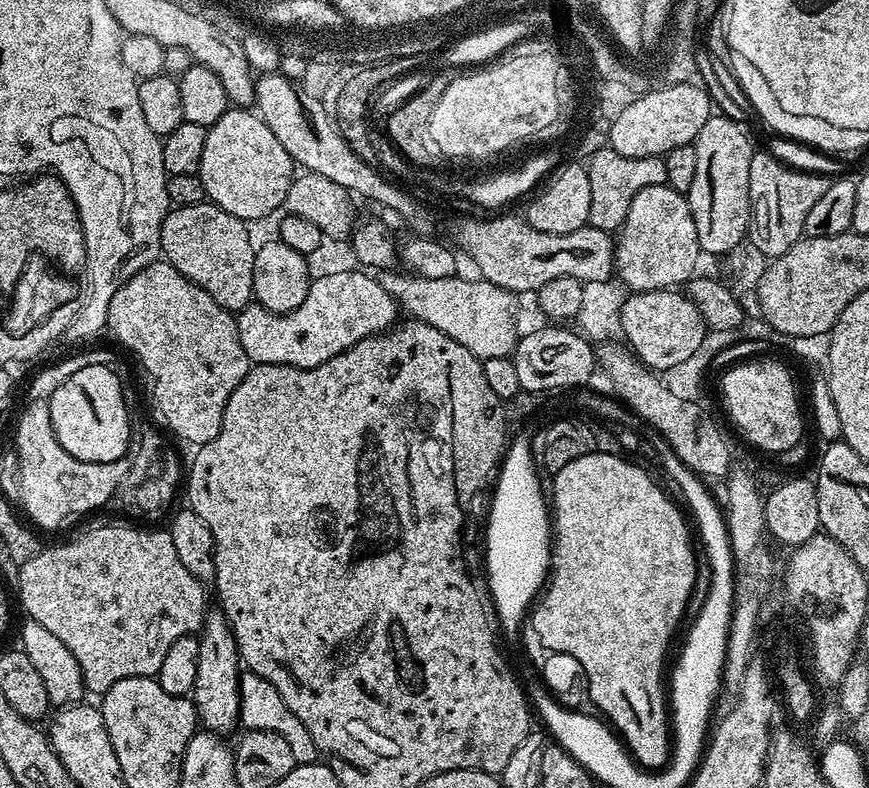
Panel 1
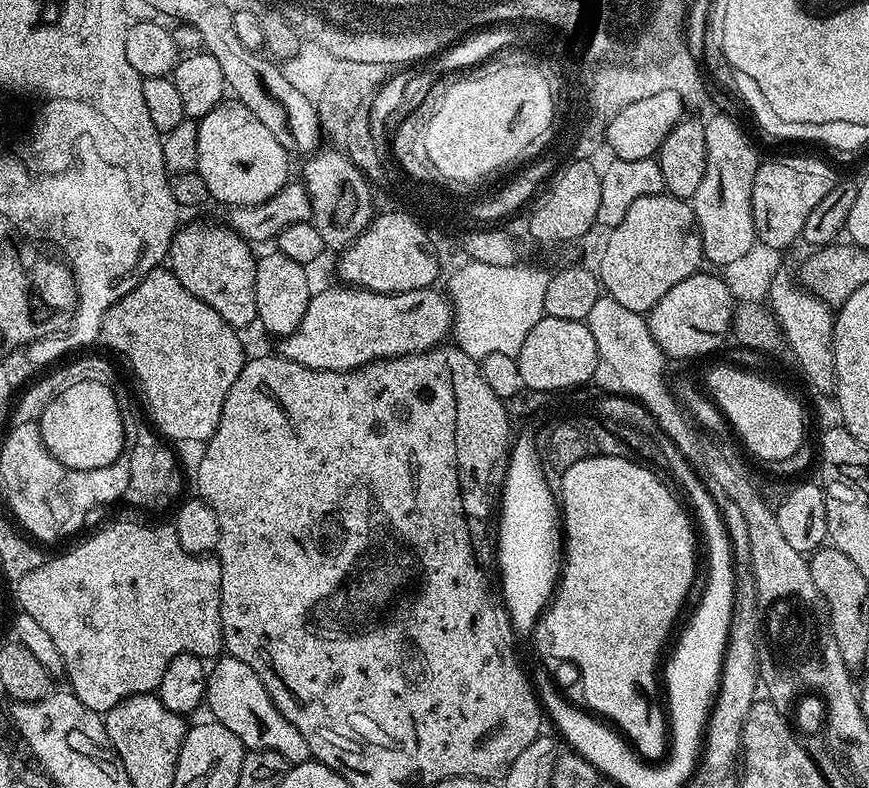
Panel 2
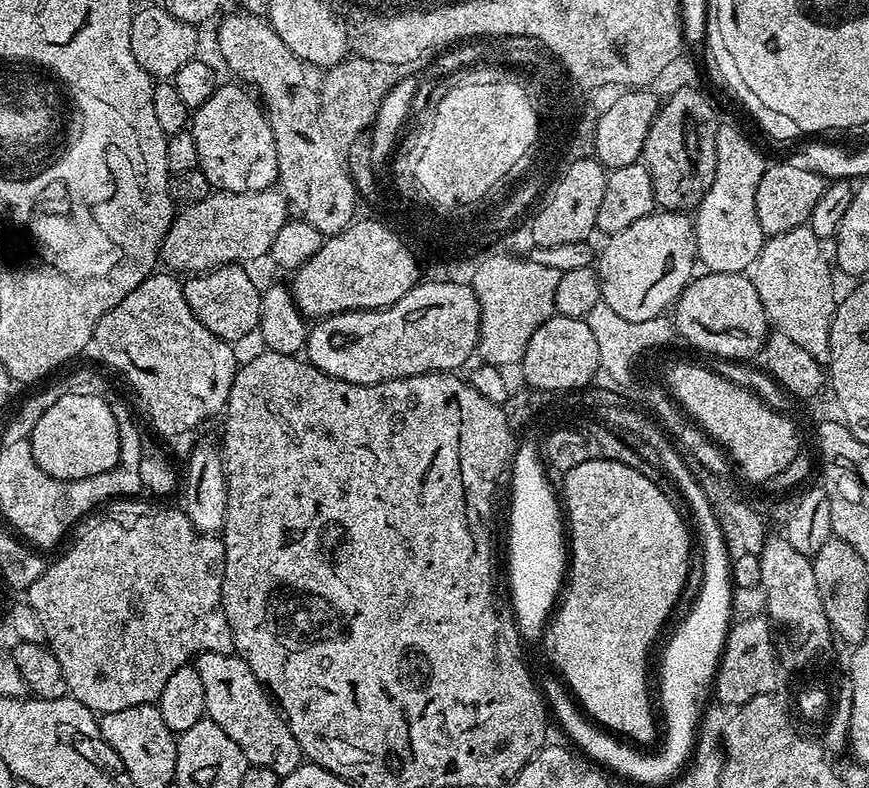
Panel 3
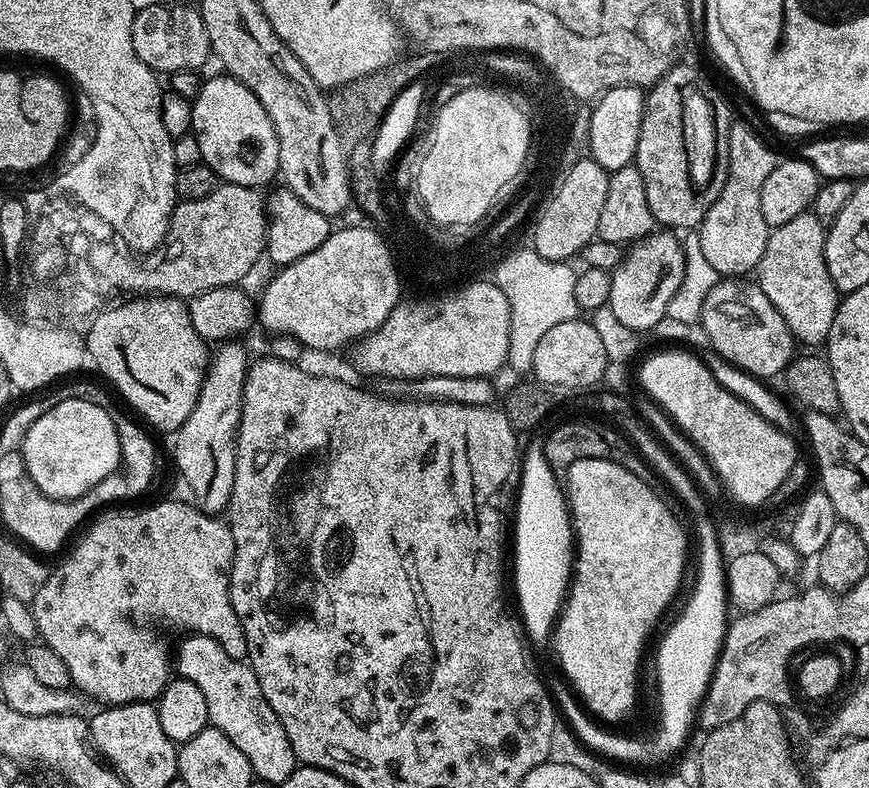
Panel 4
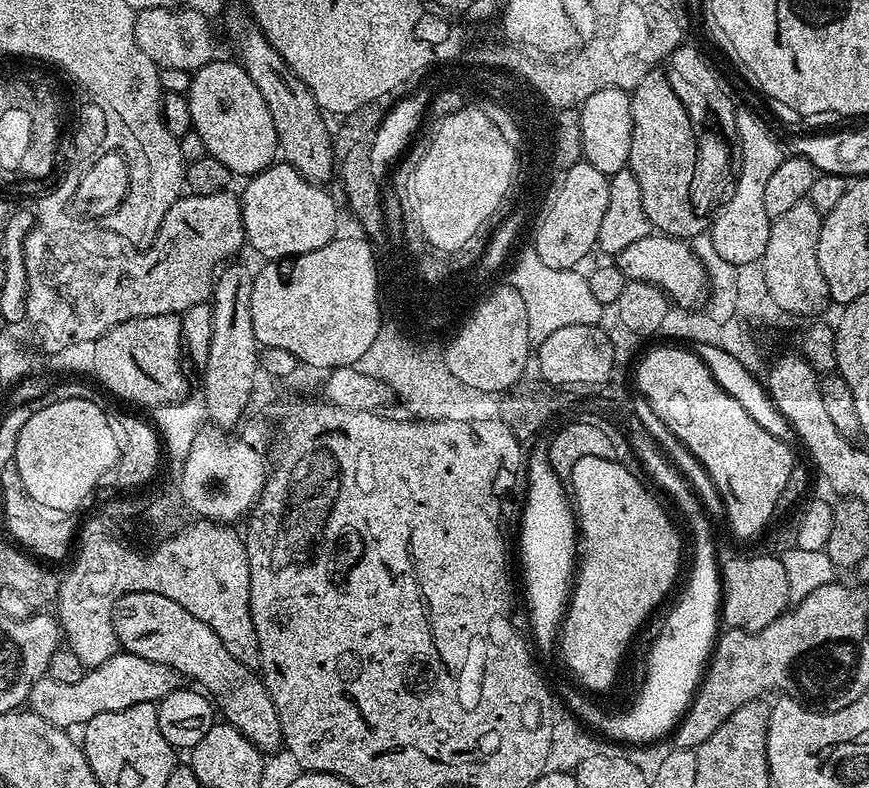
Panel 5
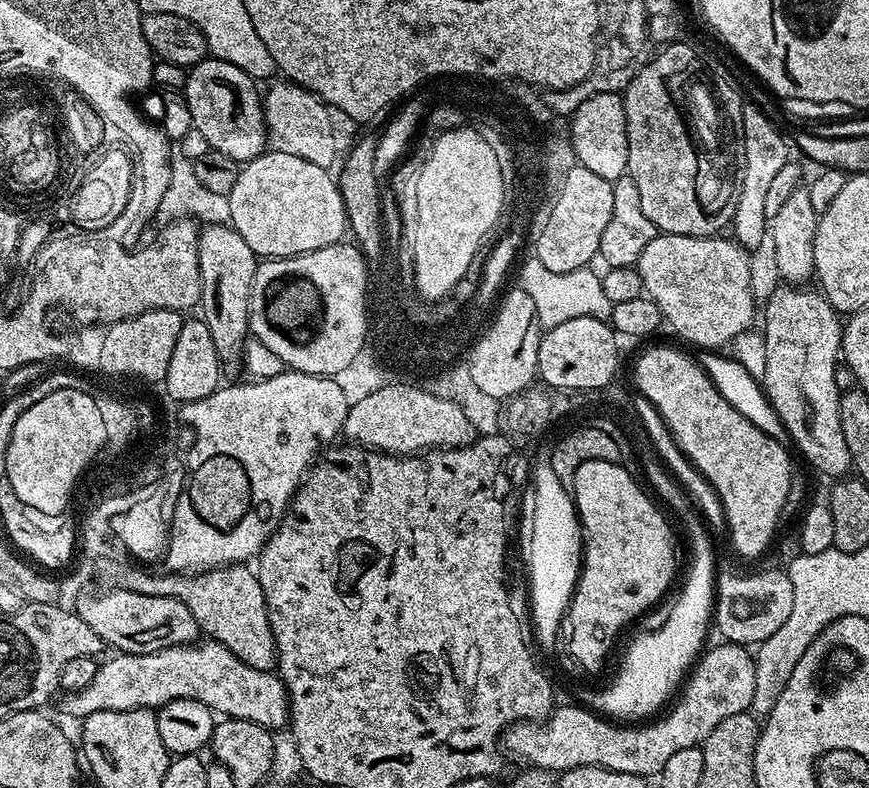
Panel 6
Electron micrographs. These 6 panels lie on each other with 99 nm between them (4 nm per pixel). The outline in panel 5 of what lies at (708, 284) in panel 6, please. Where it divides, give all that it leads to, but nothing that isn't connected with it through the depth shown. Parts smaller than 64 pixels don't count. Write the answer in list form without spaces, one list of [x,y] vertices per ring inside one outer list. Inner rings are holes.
[[[650,234],[626,246],[614,262],[627,281],[646,281],[665,292],[671,301],[680,306],[691,306],[705,297],[708,288],[707,272],[691,249],[691,245],[675,237]]]

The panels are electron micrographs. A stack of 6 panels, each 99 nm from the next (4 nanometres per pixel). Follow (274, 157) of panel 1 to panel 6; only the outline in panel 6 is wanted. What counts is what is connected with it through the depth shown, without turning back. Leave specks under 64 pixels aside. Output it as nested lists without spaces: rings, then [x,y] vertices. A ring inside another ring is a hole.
[[[205,58],[188,69],[182,95],[190,106],[192,127],[206,137],[211,151],[238,162],[253,160],[266,151],[270,139],[265,127],[262,92],[256,88],[259,88],[257,81],[238,70],[238,66],[230,66],[230,62]]]

